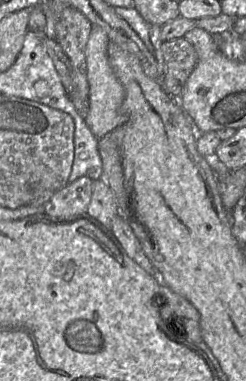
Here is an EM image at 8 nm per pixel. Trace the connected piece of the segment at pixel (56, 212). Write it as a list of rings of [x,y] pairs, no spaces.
[[[83,176],[55,192],[44,205],[45,214],[53,218],[69,218],[87,214],[93,193],[93,180]]]

